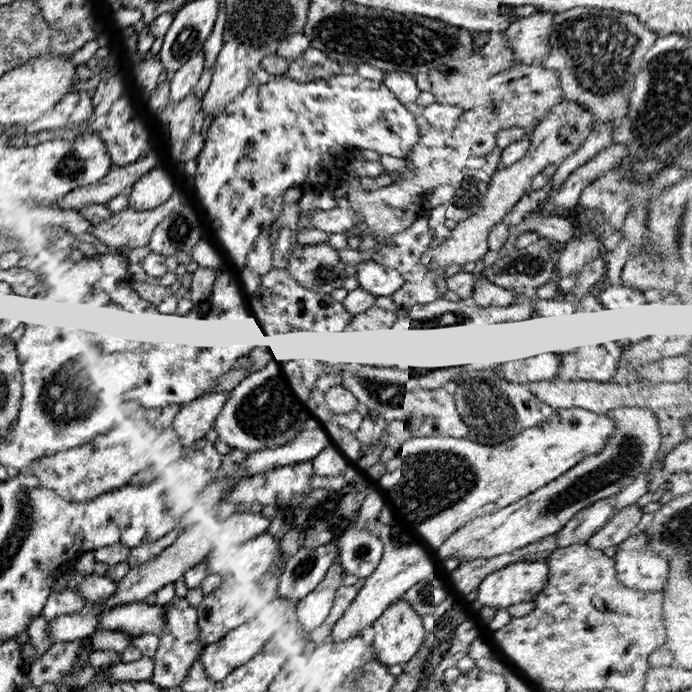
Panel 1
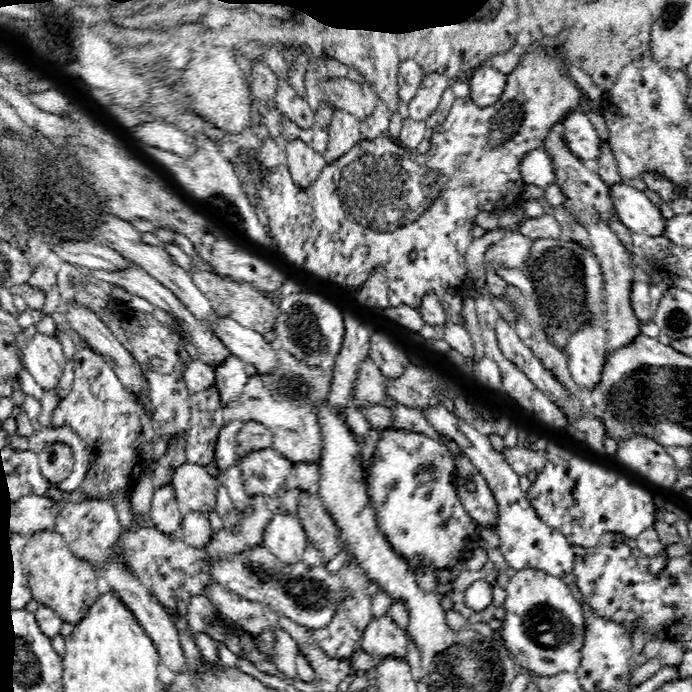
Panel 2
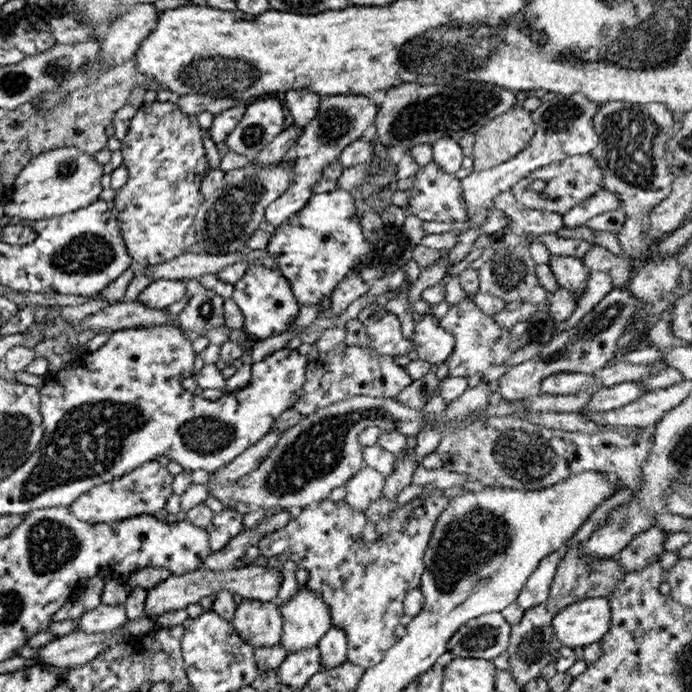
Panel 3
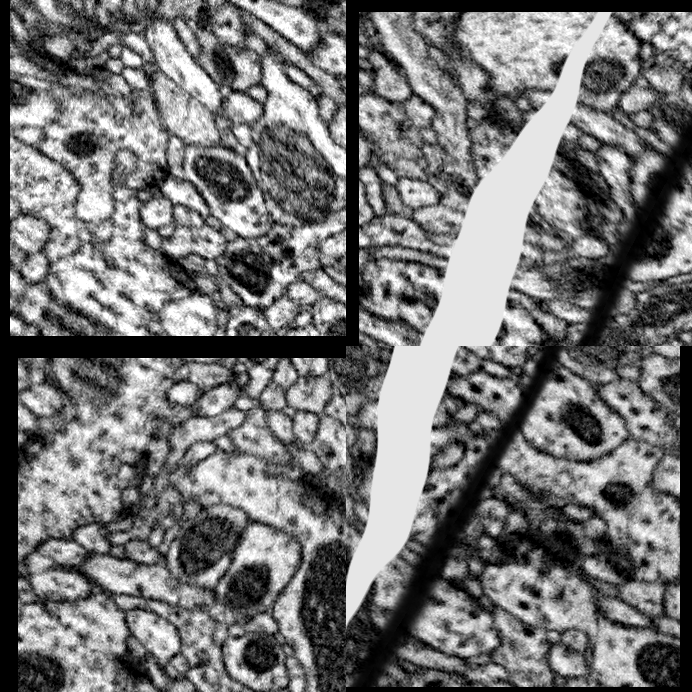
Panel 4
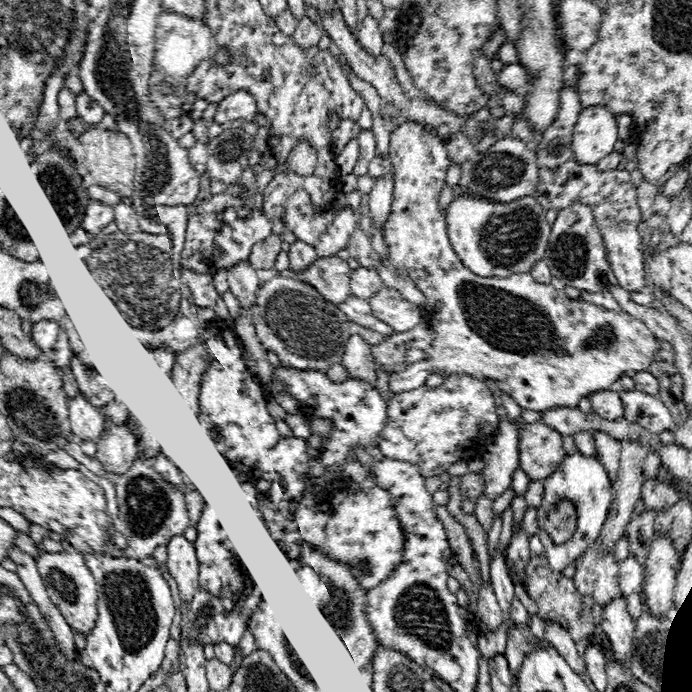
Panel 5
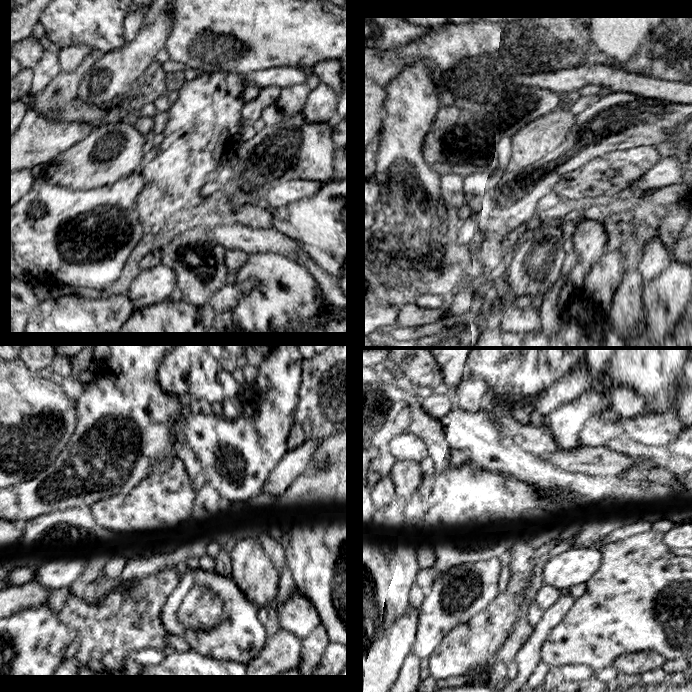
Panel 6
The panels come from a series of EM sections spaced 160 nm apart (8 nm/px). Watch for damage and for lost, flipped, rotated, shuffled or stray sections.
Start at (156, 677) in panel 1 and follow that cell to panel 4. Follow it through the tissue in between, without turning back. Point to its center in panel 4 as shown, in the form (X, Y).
(437, 613)

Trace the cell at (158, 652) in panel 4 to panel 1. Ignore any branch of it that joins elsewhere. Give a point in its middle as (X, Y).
(516, 582)

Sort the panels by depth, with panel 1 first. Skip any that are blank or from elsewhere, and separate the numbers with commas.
1, 3, 6, 5, 4, 2

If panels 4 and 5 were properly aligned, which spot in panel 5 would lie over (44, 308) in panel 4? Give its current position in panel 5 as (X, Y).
(324, 27)

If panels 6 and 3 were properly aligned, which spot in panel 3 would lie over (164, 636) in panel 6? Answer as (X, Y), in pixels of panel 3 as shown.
(169, 676)

